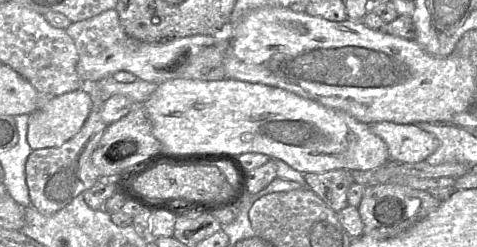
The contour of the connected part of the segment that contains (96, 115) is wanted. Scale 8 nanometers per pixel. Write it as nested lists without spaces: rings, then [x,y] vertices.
[[[94,100],[92,102],[93,106],[87,120],[73,138],[60,147],[33,150],[26,161],[25,177],[31,207],[43,215],[56,213],[68,205],[77,195],[84,193],[100,180],[99,174],[92,163],[92,154],[108,125],[101,118],[101,106],[103,104],[97,103]]]

